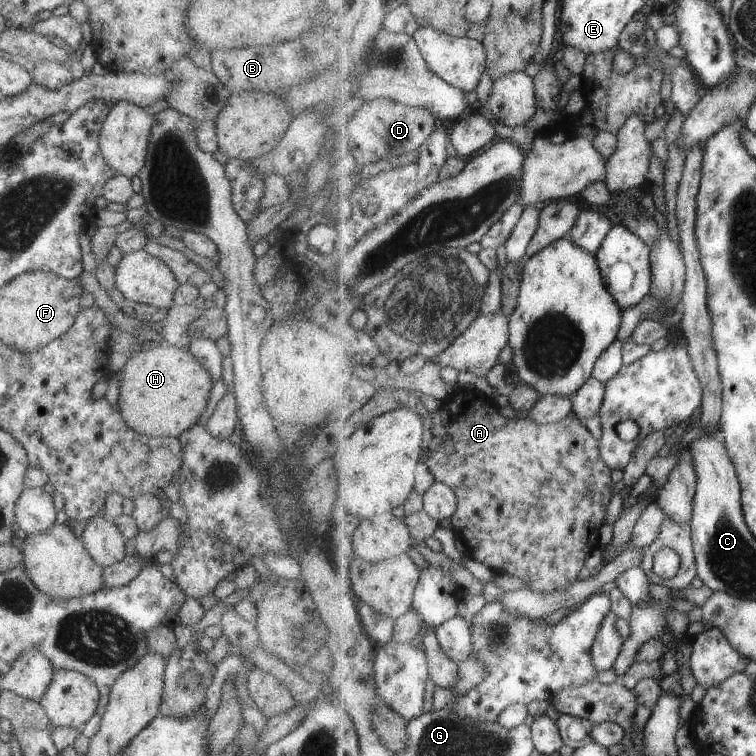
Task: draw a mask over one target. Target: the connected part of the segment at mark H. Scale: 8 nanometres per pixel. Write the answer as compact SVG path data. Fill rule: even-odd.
M166 342L149 346L146 350L132 352L119 370L118 382L119 396L115 408L129 428L148 437L178 437L183 431L189 430L203 414L212 385L207 370L191 356L188 350Z

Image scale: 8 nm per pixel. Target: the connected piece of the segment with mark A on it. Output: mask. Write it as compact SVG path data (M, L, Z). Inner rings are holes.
M457 387L451 396L442 401L438 410L429 412L429 425L433 438L429 444L430 451L426 466L437 481L443 481L456 491L458 507L451 518L456 537L464 540L472 559L482 562L495 574L510 574L521 579L533 592L563 592L573 586L579 580L579 572L585 568L587 558L593 550L602 549L601 528L607 525L607 507L613 496L613 480L611 480L611 468L605 464L600 455L600 440L593 436L593 432L575 416L572 412L567 418L562 418L553 424L537 424L531 417L518 420L505 418L499 407L493 401L493 397L487 397L476 391L473 387Z

